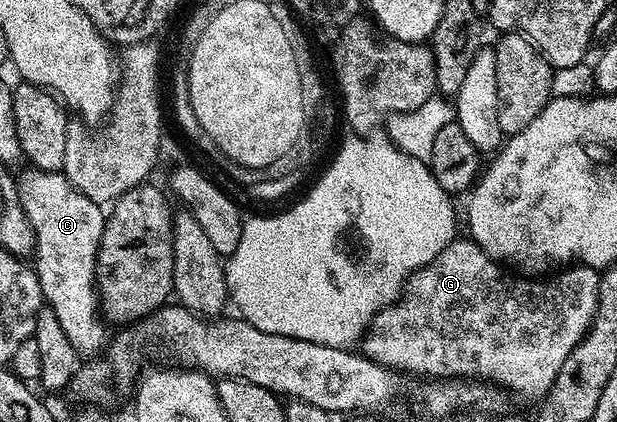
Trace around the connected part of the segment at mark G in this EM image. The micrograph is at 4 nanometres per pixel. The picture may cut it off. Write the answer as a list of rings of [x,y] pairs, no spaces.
[[[471,239],[451,241],[429,265],[413,273],[400,298],[373,319],[362,338],[362,352],[379,365],[404,375],[417,373],[424,377],[420,379],[479,379],[491,381],[512,395],[543,398],[556,382],[570,351],[588,334],[598,307],[600,273],[583,263],[565,269],[565,273],[549,281],[529,279],[509,271]]]

